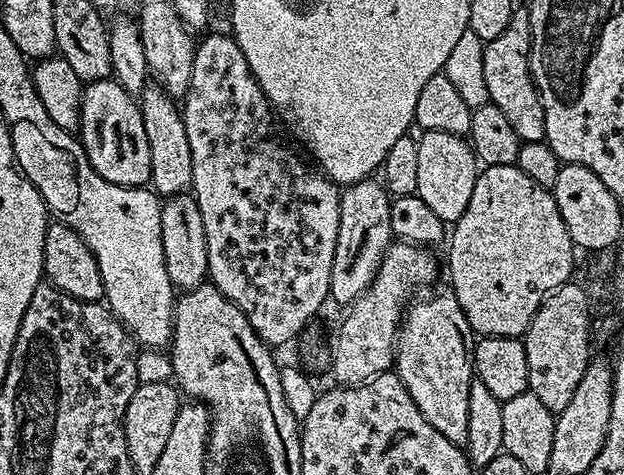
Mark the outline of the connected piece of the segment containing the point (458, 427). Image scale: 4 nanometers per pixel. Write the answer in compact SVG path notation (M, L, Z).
M452 292L437 294L434 298L425 298L422 302L414 301L405 311L401 320L401 329L397 331L395 347L395 372L407 388L411 400L423 412L423 420L447 436L451 444L464 447L467 436L467 400L471 392L471 384L475 381L473 372L473 355L471 353L471 331L467 324L467 316L463 316L463 308L459 308L459 300L455 300Z

